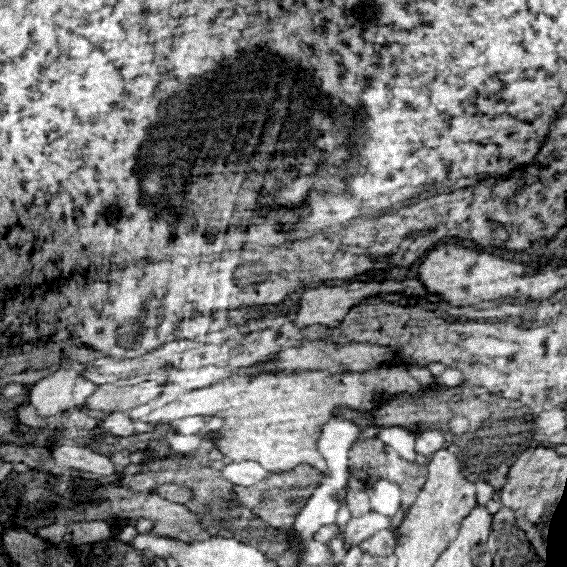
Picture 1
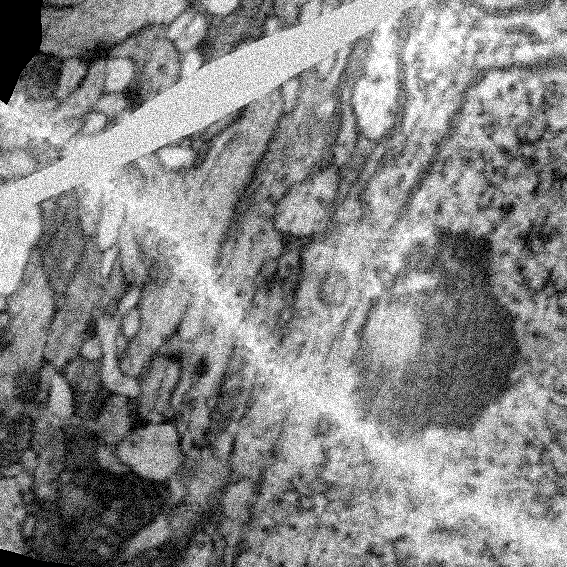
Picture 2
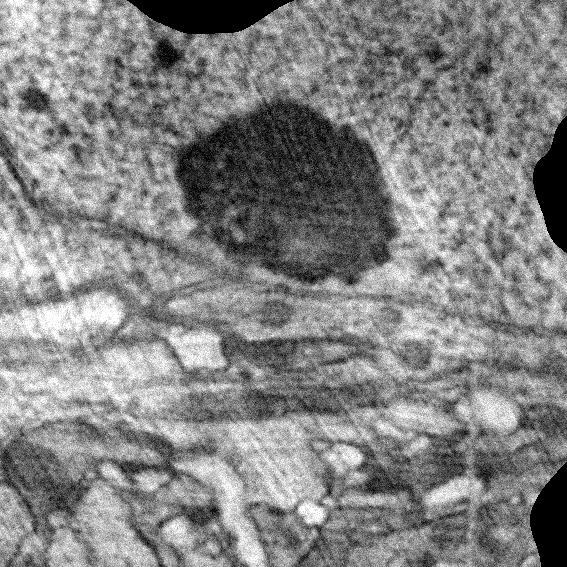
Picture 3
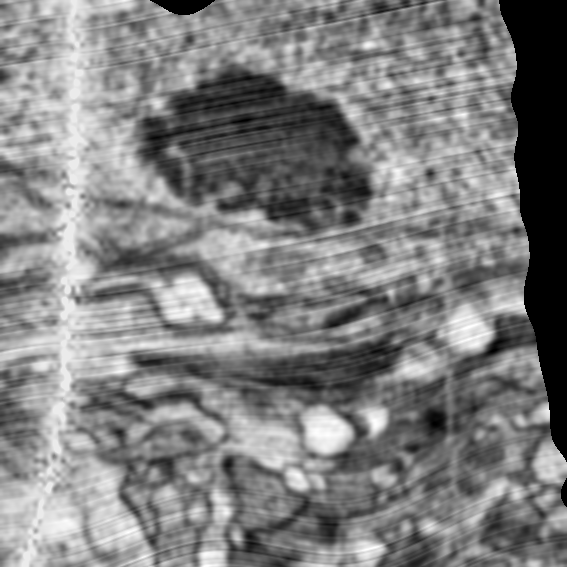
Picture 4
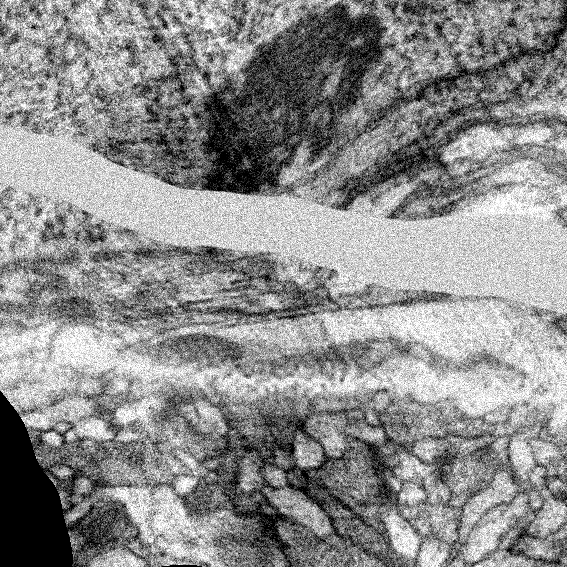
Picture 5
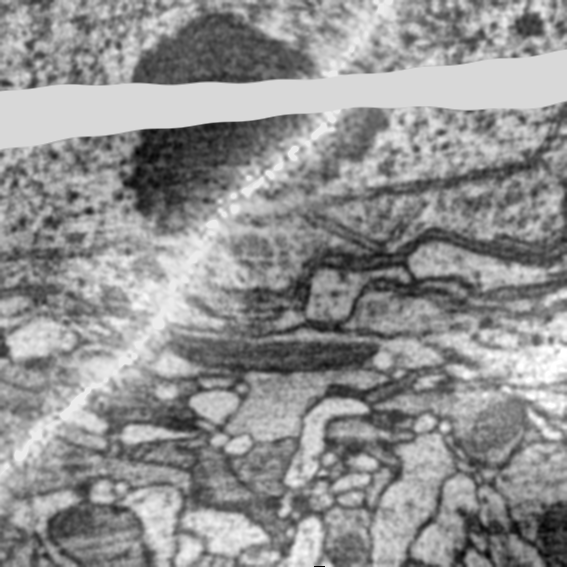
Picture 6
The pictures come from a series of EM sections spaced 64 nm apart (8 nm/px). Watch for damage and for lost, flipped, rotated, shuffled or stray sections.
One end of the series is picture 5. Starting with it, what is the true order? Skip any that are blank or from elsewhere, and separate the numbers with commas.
5, 4, 6, 3, 1, 2

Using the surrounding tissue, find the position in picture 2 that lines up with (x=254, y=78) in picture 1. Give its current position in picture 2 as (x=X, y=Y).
(x=490, y=351)

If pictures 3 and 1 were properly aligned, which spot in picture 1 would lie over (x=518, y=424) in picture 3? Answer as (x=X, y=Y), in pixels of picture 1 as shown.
(x=27, y=399)

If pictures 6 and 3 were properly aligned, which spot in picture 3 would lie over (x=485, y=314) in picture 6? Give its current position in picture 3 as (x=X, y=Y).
(x=53, y=359)

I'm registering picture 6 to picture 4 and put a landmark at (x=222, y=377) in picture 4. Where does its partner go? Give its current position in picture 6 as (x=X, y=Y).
(x=308, y=368)

